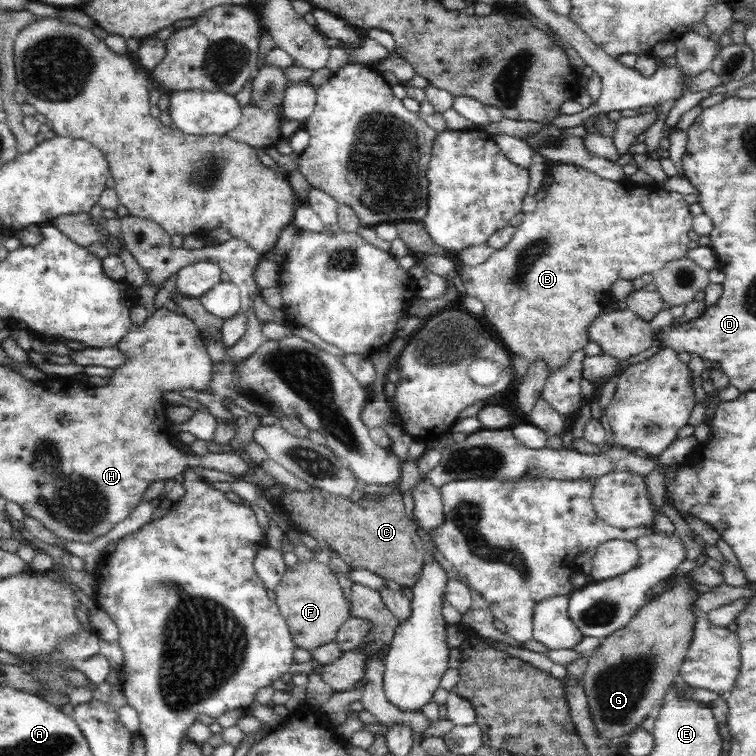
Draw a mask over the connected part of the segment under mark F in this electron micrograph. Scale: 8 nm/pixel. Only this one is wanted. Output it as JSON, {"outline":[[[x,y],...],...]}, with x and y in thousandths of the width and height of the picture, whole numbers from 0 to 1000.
{"outline":[[[418,741],[397,742],[389,750],[380,750],[368,775],[361,778],[365,786],[361,796],[382,828],[389,853],[392,857],[407,858],[411,872],[415,872],[417,857],[444,847],[447,833],[463,815],[458,803],[458,790],[440,755],[442,753]]]}

